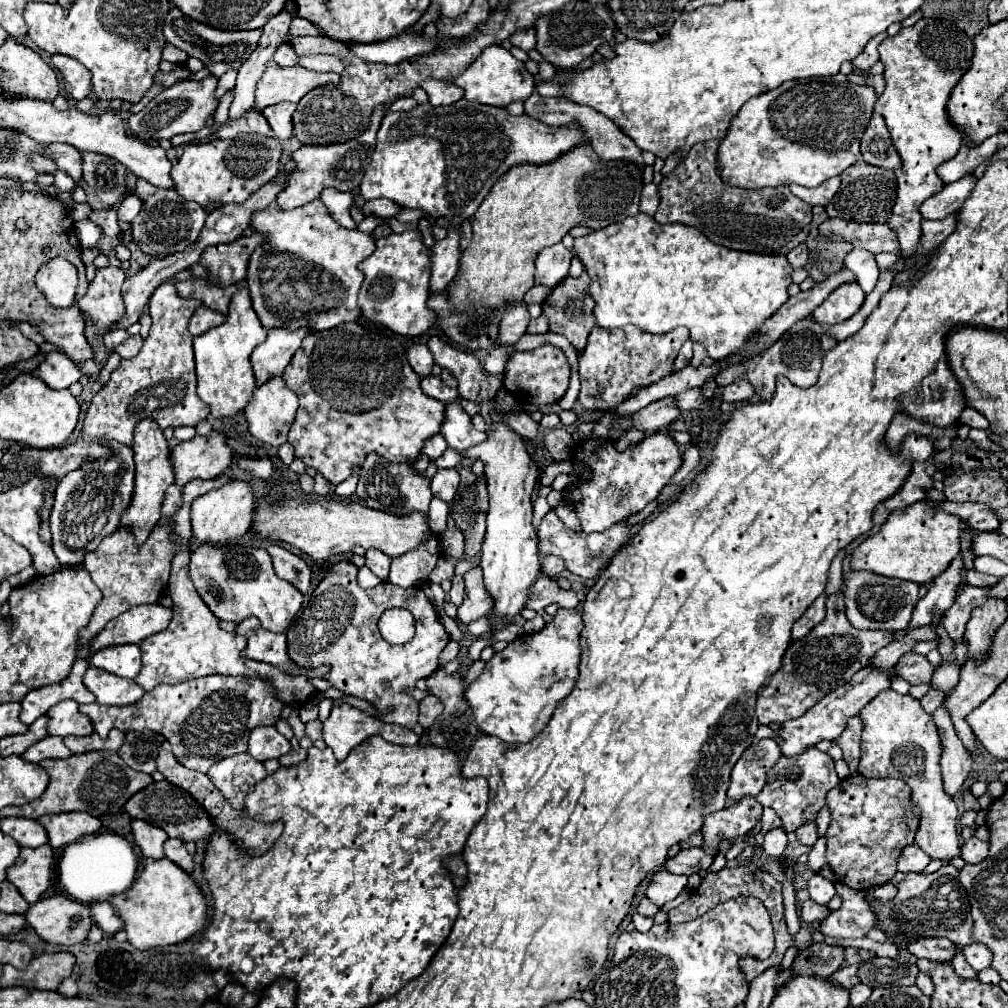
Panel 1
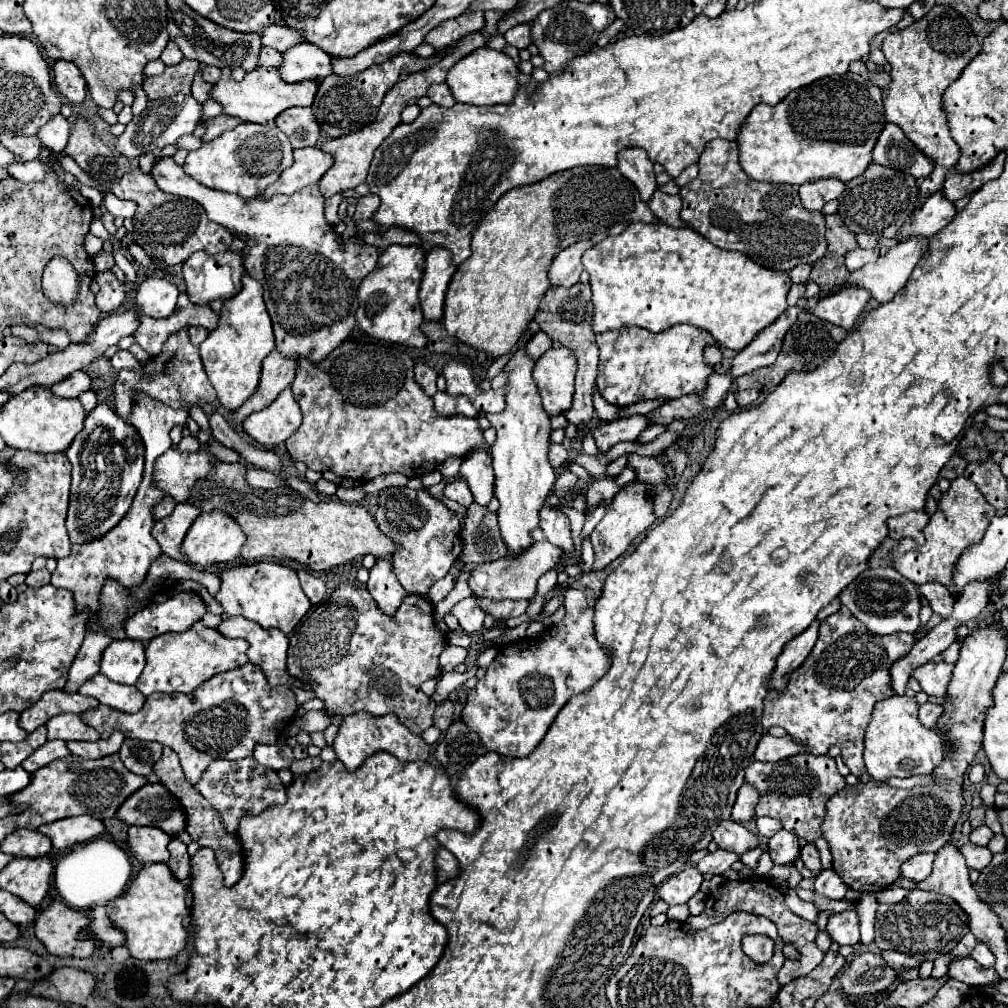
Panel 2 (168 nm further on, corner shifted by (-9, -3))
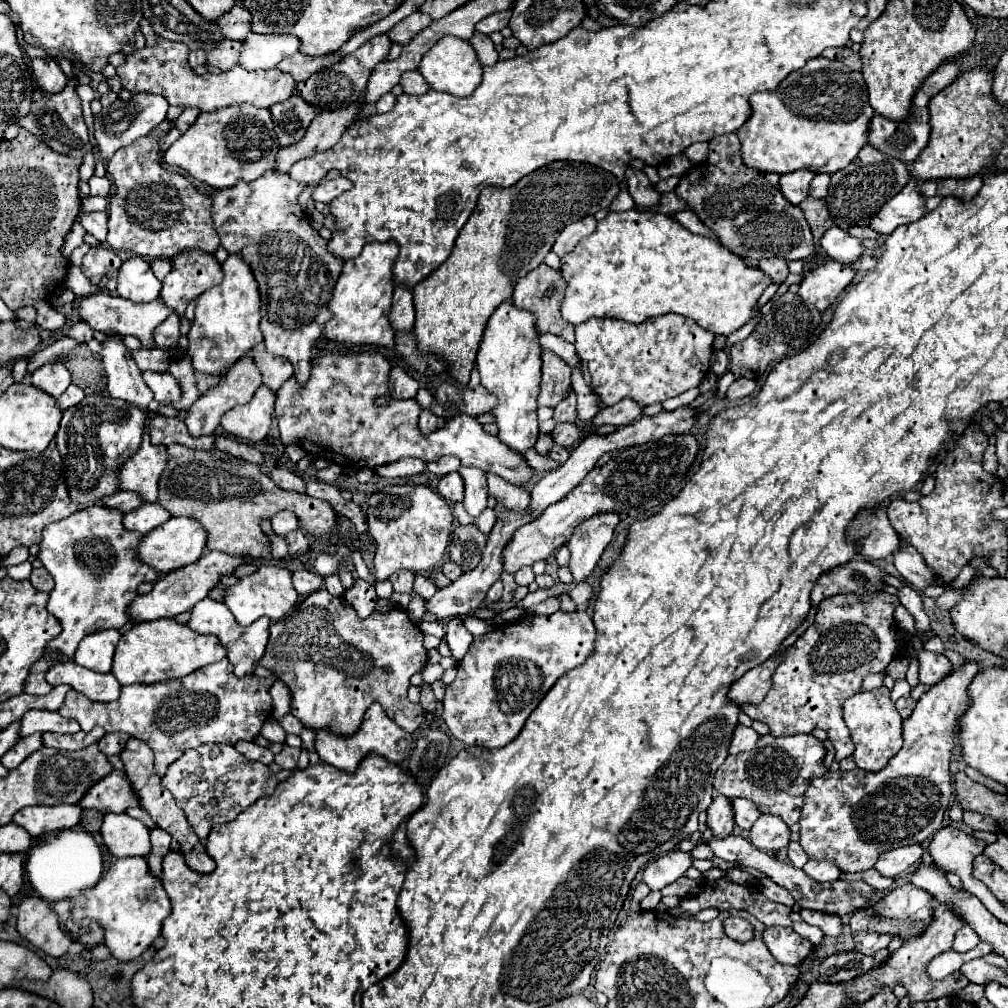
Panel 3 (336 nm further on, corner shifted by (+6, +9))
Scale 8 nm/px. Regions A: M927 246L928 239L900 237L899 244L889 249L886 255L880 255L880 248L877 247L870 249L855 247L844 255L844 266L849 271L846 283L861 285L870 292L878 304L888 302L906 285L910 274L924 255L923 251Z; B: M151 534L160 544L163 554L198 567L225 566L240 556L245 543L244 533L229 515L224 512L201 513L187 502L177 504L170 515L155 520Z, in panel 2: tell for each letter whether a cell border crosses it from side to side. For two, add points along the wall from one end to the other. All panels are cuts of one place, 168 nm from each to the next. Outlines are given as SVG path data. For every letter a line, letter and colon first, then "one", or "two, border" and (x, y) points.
A: two, border (881, 255), (861, 268), (849, 272)
B: two, border (201, 513), (191, 523), (181, 541), (179, 550), (185, 561)

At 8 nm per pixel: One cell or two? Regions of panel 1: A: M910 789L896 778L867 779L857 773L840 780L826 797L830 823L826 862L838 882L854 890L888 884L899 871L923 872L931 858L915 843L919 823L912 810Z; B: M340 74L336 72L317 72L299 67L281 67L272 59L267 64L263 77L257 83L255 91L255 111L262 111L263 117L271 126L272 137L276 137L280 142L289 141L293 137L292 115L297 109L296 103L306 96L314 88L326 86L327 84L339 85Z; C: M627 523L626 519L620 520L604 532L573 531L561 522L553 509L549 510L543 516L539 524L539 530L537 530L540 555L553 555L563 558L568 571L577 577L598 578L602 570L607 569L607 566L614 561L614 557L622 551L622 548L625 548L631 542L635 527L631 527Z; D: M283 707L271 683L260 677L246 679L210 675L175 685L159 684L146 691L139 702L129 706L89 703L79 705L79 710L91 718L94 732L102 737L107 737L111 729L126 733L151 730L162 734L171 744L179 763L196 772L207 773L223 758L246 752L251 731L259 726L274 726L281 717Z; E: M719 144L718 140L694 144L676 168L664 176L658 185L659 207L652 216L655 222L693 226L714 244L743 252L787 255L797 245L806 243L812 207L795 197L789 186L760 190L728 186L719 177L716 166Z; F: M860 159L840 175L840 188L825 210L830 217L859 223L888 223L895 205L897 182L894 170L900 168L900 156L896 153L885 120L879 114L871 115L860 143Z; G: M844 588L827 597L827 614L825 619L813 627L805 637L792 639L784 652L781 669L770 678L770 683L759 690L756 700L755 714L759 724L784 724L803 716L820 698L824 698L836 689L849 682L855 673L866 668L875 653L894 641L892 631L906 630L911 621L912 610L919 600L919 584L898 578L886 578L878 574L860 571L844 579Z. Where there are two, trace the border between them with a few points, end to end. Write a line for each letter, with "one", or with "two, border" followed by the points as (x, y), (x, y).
A: two, border (914, 843), (909, 843), (899, 853), (895, 865), (898, 870)
B: two, border (295, 103), (282, 100), (279, 103), (266, 105), (262, 110)
C: one
D: one
E: one
F: two, border (861, 157), (872, 165), (893, 170)
G: two, border (844, 588), (846, 617), (854, 627), (891, 631)

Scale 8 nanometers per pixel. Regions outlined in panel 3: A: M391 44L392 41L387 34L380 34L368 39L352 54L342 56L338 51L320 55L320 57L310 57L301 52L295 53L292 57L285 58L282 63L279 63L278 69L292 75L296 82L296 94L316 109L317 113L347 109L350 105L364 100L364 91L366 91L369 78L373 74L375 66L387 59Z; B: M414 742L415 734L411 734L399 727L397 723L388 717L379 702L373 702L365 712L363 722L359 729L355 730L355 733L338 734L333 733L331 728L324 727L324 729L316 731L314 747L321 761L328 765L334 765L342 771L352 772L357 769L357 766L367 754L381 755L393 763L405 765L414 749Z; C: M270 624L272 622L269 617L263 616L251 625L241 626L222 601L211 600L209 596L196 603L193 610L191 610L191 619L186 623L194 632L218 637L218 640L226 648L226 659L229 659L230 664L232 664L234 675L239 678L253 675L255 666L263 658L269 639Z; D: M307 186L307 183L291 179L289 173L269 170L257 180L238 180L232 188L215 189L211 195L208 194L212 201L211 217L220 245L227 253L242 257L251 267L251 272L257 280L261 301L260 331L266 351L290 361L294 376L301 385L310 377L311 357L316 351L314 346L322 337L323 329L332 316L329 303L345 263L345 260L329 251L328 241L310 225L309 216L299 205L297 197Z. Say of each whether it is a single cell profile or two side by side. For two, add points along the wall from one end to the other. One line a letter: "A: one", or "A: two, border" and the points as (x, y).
A: two, border (344, 57), (314, 73), (308, 79), (300, 80), (296, 83)
B: one
C: one
D: one

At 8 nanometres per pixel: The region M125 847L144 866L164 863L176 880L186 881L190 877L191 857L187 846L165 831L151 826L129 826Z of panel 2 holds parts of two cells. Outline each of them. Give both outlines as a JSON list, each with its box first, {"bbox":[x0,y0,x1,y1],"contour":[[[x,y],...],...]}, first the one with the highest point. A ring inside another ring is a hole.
[{"bbox":[126,826,174,866],"contour":[[[129,826],[126,849],[144,866],[147,864],[164,863],[167,864],[170,858],[167,845],[174,836],[168,835],[151,826]]]},{"bbox":[167,837,191,881],"contour":[[[174,837],[169,841],[167,848],[170,853],[167,864],[173,877],[176,877],[178,881],[186,881],[190,877],[191,864],[191,857],[186,850],[187,846],[180,839]]]}]

